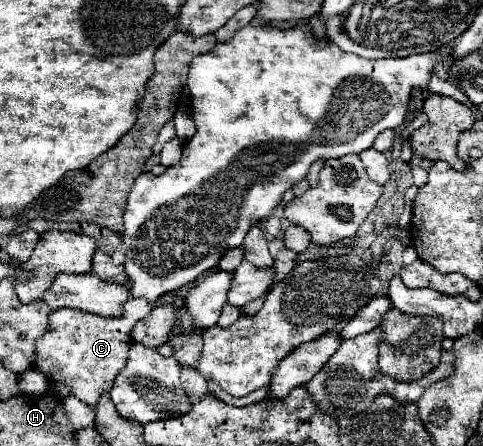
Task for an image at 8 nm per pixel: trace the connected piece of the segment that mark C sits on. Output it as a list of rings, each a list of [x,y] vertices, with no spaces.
[[[130,298],[124,304],[122,318],[102,318],[90,316],[88,312],[78,312],[74,308],[60,308],[50,314],[50,328],[38,340],[38,354],[34,368],[42,372],[52,382],[66,384],[72,394],[88,406],[96,406],[102,392],[108,392],[114,378],[124,368],[128,360],[128,350],[132,344],[130,332],[134,324],[150,314],[152,306],[142,298]]]

